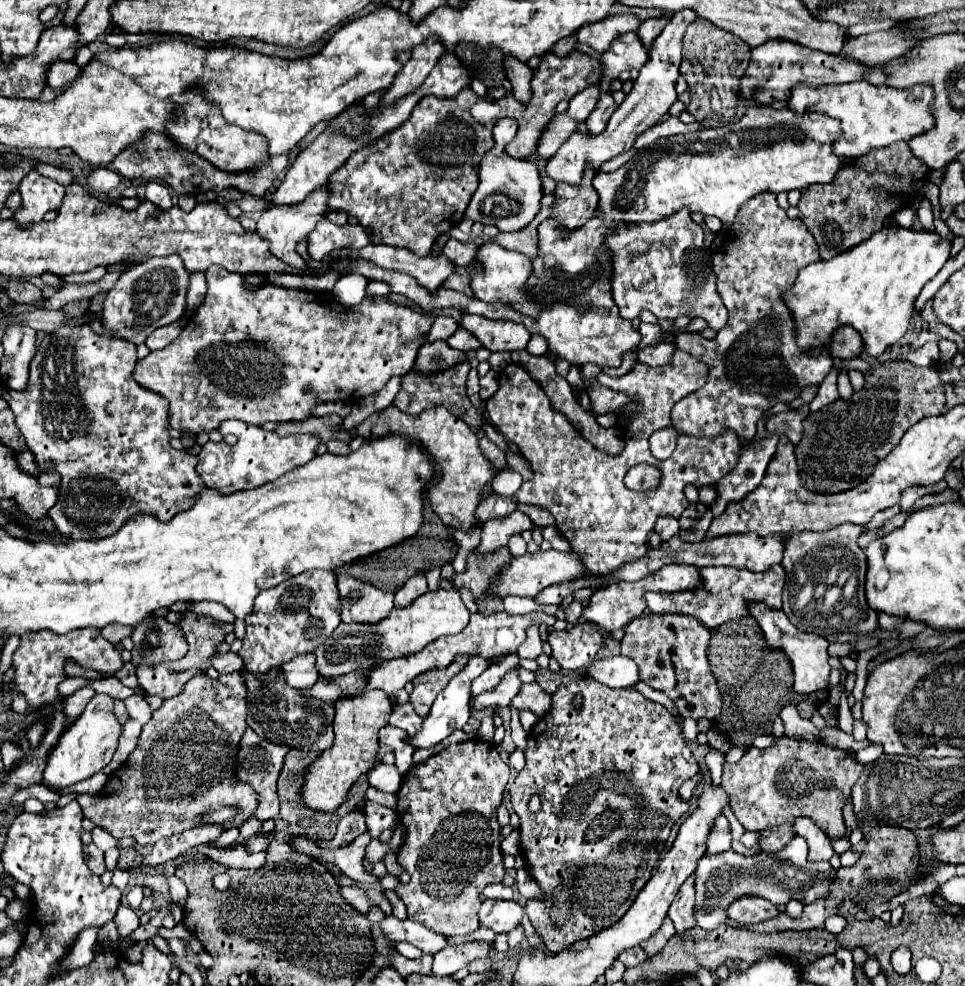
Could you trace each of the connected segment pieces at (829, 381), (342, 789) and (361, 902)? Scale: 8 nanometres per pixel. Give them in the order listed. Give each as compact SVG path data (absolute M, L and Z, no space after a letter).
M832 368L830 374L824 378L824 382L820 384L820 390L816 394L816 398L810 402L810 412L816 412L820 408L824 408L828 402L834 402L838 398L838 388L836 388L836 378L842 372L842 368Z
M370 690L356 698L344 698L344 702L336 702L336 718L332 723L336 738L332 748L324 750L306 772L302 788L302 800L306 808L310 806L312 810L334 812L344 802L350 786L362 774L374 768L378 756L378 730L388 724L388 714L392 714L392 704L382 690Z
M342 886L342 888L340 888L340 894L342 894L342 898L344 898L350 906L354 906L356 912L360 912L360 914L366 914L368 908L372 906L372 904L364 898L364 890L358 888L358 886Z

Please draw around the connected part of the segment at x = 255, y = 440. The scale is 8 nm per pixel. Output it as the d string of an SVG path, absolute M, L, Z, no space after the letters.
M234 419L222 422L219 430L222 434L235 435L238 442L234 446L228 446L224 442L208 440L198 454L196 472L202 476L208 488L216 488L224 494L256 488L262 486L264 482L272 482L282 474L290 472L292 468L310 462L316 456L316 450L320 446L318 434L292 434L280 438L278 434L266 432L260 426L252 426Z

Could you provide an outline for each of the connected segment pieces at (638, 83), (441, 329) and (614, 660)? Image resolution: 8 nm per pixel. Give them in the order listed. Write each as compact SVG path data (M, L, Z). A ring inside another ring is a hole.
M680 10L672 16L672 20L666 24L662 34L652 42L650 46L650 60L646 66L638 72L638 78L634 80L632 92L624 98L624 102L618 106L618 110L612 114L608 120L608 126L602 134L582 134L574 132L562 148L548 160L546 164L546 174L556 180L556 182L566 182L566 184L578 184L582 180L584 170L590 166L594 170L600 168L606 160L626 152L632 148L634 140L638 134L654 126L666 112L668 108L676 102L676 90L674 84L680 76L680 64L682 64L682 38L686 28L698 18L694 10Z
M438 316L428 332L428 340L448 340L450 334L454 334L458 328L458 322L450 316Z
M626 656L600 658L590 664L586 676L608 688L628 688L638 682L638 666Z

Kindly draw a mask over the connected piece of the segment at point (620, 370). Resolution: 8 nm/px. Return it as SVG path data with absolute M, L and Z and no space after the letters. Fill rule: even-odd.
M628 351L624 353L622 357L622 363L616 368L607 368L609 372L606 372L610 376L623 376L632 370L636 363L636 351Z

